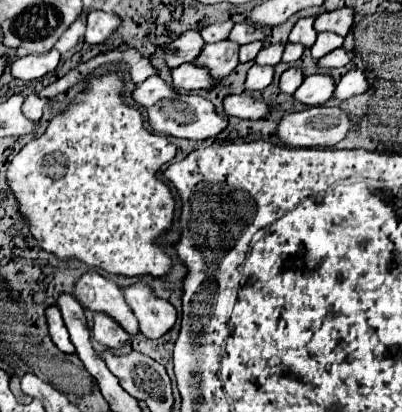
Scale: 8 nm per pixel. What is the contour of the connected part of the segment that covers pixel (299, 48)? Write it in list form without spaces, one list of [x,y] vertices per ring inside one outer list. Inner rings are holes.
[[[287,43],[287,45],[285,45],[285,53],[283,53],[283,61],[285,61],[285,63],[297,61],[297,59],[301,59],[303,51],[305,51],[305,47],[303,47],[301,43]]]

